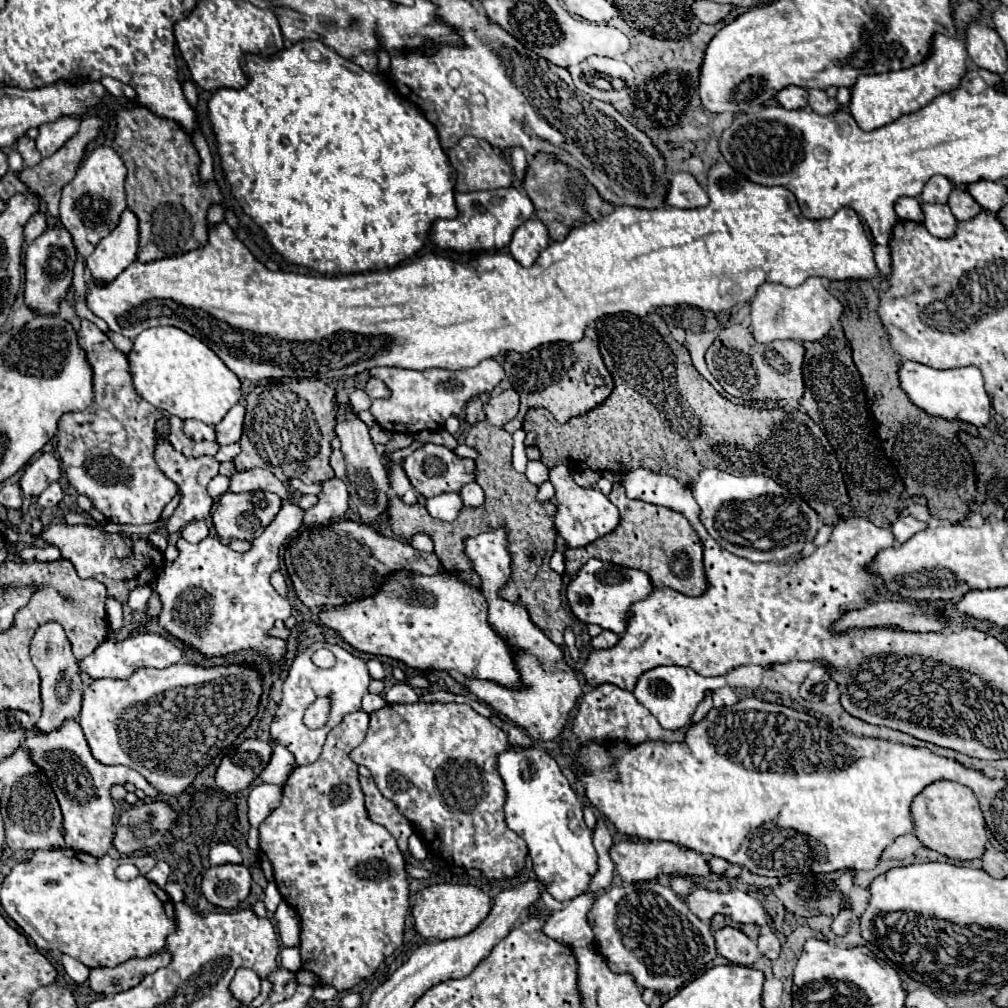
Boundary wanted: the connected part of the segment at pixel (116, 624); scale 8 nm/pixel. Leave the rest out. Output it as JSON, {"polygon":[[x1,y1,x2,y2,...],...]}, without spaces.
{"polygon":[[109,597,109,599,107,599,107,617,109,617,109,627,111,627,113,631,121,629,121,625,123,625,121,603,119,603,117,599,113,599,113,597]]}

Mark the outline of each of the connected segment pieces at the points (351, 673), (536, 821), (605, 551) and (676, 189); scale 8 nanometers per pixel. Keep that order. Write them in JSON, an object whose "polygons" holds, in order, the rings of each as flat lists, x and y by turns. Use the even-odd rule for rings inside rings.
{"polygons":[[[313,643,309,649,305,649,303,653,299,653,293,663,291,663,291,669,283,681,283,697,281,697,281,703,279,703,279,709,275,713,275,719,271,723,271,739,279,745,283,745,285,749,289,749,295,757,295,765,301,767,301,765,311,765,317,761,319,753,321,753,321,747,327,739,327,733,331,729,335,729,343,717,347,713,355,713,361,709,361,699,363,695,367,693,367,687,369,687,369,673,367,673,367,665,363,659,359,657,353,657,353,653,349,653,345,647,341,645,329,645,329,643],[317,649,329,649,337,663,333,669,319,669,317,665,311,663,311,655,317,651],[323,695,331,695,331,719,329,723,323,727,323,729,307,729,305,723,303,723,303,713,305,709,317,699,317,697,323,697]],[[509,749,499,757,499,773,505,781,507,803,505,803,505,819,509,829,513,829,521,839,525,839,529,847,529,855,533,859,533,869,541,881,549,881,547,891,557,901,569,901,579,897,589,889,591,877,597,871,597,853,591,843,591,829,583,821,583,807,575,791,571,789,567,777,561,773,559,765,551,755,543,749]],[[613,485,609,493,609,501,619,509,621,521,619,525,599,537,597,541,579,547,579,549,565,549,565,565,567,573,573,577,591,557,605,559,623,567,633,567,649,573,655,587,669,587,685,595,701,595,705,591,705,573,703,573,703,547,693,533,691,525,681,517,681,513,649,505,645,501,635,501,625,495,621,485]],[[675,173,669,179,665,203,679,209,693,209,693,207,705,207,709,203,709,197,705,197,705,189,699,187,693,175]]]}

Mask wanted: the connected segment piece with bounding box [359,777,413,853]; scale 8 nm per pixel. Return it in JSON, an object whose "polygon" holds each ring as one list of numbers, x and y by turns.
{"polygon":[[359,777,363,795,365,795,365,809,373,823,383,825,395,839,401,849,401,853,409,853,409,835,413,833,413,825,397,811,397,807,381,795,381,791,375,787,371,777]]}

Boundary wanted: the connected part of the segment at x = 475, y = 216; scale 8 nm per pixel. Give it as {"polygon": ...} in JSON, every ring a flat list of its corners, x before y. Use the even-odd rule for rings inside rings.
{"polygon":[[517,187,477,193,455,193,455,205,457,217,437,221,431,229,431,239,441,249,451,249,459,253,503,249,509,245,513,231,533,217,533,203]]}

